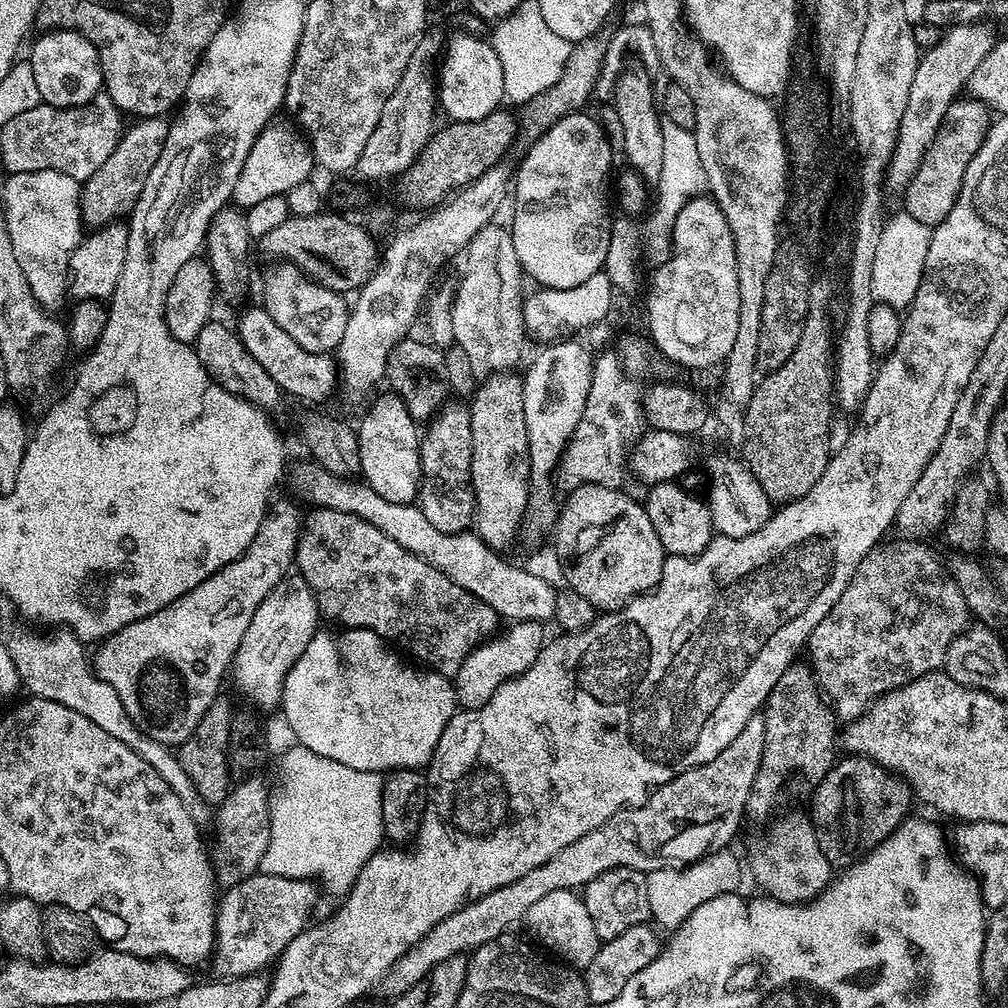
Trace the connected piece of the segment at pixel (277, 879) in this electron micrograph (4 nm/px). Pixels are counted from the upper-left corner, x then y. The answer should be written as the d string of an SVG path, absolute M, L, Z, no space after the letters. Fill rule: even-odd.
M257 871L243 877L216 905L215 959L224 960L233 977L259 973L284 953L295 936L309 927L308 915L316 904L311 879L275 876Z

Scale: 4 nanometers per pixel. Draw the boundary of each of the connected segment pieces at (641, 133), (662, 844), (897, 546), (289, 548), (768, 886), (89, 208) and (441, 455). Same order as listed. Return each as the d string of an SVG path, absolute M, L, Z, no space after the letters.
M643 68L627 69L618 77L612 95L612 111L622 126L622 154L630 162L629 167L643 177L645 183L656 184L662 169L663 141L661 115L656 107L656 93L652 88L651 75Z
M757 714L742 726L742 732L710 762L702 766L694 766L682 774L678 774L670 782L666 782L660 788L656 788L650 794L646 802L642 802L636 808L624 808L618 814L614 814L602 826L590 830L578 842L570 842L566 850L558 850L550 862L542 862L542 866L534 866L530 874L522 874L514 882L502 886L485 896L479 896L476 900L469 900L463 904L456 912L451 912L442 922L438 922L436 928L432 928L421 940L414 942L390 970L386 970L380 979L378 991L388 998L395 998L411 988L415 988L420 983L427 980L428 976L439 963L446 962L454 956L469 953L478 946L490 942L494 938L505 935L509 931L511 924L520 924L523 921L526 910L534 906L534 902L539 902L546 898L546 894L554 894L554 890L583 889L585 884L589 884L598 874L602 874L611 868L633 868L635 872L649 873L656 870L666 870L667 868L684 868L696 860L702 859L713 850L724 850L729 847L728 840L736 836L736 831L740 828L740 819L745 819L744 807L750 794L750 786L754 786L754 778L760 769L762 762L762 746L766 742L766 726L763 715Z
M919 539L894 540L893 544L881 542L870 549L854 570L846 590L842 590L842 598L834 602L830 614L808 635L807 659L821 693L840 722L856 720L887 692L928 672L943 669L950 642L970 624L966 598L958 590L945 561L939 560Z
M278 500L269 507L258 534L254 534L254 542L246 546L238 559L210 574L210 578L162 610L107 637L97 647L101 648L94 652L96 675L114 686L114 694L122 698L122 706L129 718L159 744L182 745L194 730L198 730L198 722L202 722L206 710L210 710L221 695L220 683L229 675L238 646L246 634L246 626L250 626L250 618L254 618L258 606L262 606L265 598L289 575L288 567L293 567L300 541L302 512L290 501Z
M788 812L785 816L778 816L767 825L769 828L764 841L752 852L752 876L760 887L757 889L763 895L784 904L807 904L804 888L812 888L812 893L819 896L816 888L823 892L820 884L827 888L832 883L834 866L826 858L826 854L822 854L812 821L805 813L804 816L800 812Z
M145 116L137 119L136 124L121 135L118 146L98 170L86 181L80 190L80 218L89 229L95 230L105 224L124 218L136 204L136 199L149 187L148 175L157 171L161 163L160 155L168 137L169 121L164 116Z
M445 402L427 421L420 437L420 490L418 506L443 532L467 532L473 527L476 499L472 489L472 431L469 405Z

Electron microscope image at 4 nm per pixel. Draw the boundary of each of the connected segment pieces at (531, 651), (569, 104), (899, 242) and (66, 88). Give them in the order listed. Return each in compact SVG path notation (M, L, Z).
M538 620L515 621L504 632L502 630L498 635L489 637L483 644L473 648L453 679L457 705L462 710L480 709L490 700L498 686L525 673L545 646L544 628L545 625Z
M597 34L577 41L572 46L572 52L569 60L565 62L564 72L549 89L539 93L532 100L523 105L524 117L521 115L518 120L518 140L524 146L530 146L554 122L558 122L564 116L572 112L579 112L585 106L588 99L593 99L596 90L596 80L600 74L600 68L603 66L604 54L609 47L608 40L605 40L602 34Z
M898 210L883 221L876 258L872 269L872 294L875 301L897 310L907 309L921 284L926 250L929 248L931 227L919 222L909 212Z
M68 28L48 30L40 35L44 36L31 41L30 63L41 101L52 110L82 108L93 103L99 97L96 95L102 92L104 83L98 50L82 33L72 32Z

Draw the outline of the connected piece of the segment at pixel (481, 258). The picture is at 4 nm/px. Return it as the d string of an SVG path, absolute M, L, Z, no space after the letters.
M499 222L488 224L468 244L464 277L451 297L452 338L464 351L468 364L483 378L493 372L515 369L524 352L525 277L514 250L512 233Z

